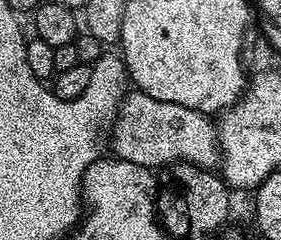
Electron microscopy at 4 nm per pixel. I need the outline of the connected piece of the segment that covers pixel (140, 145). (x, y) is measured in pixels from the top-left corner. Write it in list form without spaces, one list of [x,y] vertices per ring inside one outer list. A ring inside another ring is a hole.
[[[134,90],[118,107],[118,117],[108,133],[108,144],[114,147],[113,155],[117,159],[136,162],[136,166],[151,170],[158,170],[161,164],[173,166],[179,161],[213,169],[219,163],[220,153],[218,134],[210,120],[207,113],[176,106],[176,102],[160,102],[160,98]]]

